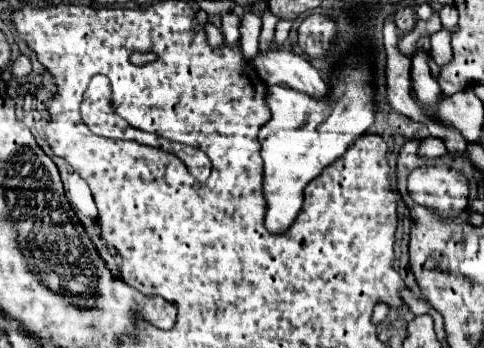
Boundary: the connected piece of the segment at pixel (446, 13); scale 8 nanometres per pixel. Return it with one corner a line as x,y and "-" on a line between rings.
444,6
440,10
440,20
442,20
444,30
452,32
456,28
456,24
458,24
458,12
456,12
456,8
454,6

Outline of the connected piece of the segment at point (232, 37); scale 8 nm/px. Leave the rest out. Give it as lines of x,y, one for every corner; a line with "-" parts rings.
228,12
228,14
222,16
220,30
222,30
224,40
226,40
228,46
238,44
238,26
240,26
240,20
238,20
238,16
234,12

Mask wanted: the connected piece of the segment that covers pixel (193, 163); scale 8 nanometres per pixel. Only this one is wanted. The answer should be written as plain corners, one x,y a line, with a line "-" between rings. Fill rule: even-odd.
128,126
124,130
124,139
130,138
138,143
161,148
165,152
174,154
186,164
186,168
190,170
190,174
198,180
198,182
206,182
210,176
210,160
204,152
200,152
198,148
190,147
175,141
171,141
156,134
147,133
139,129

